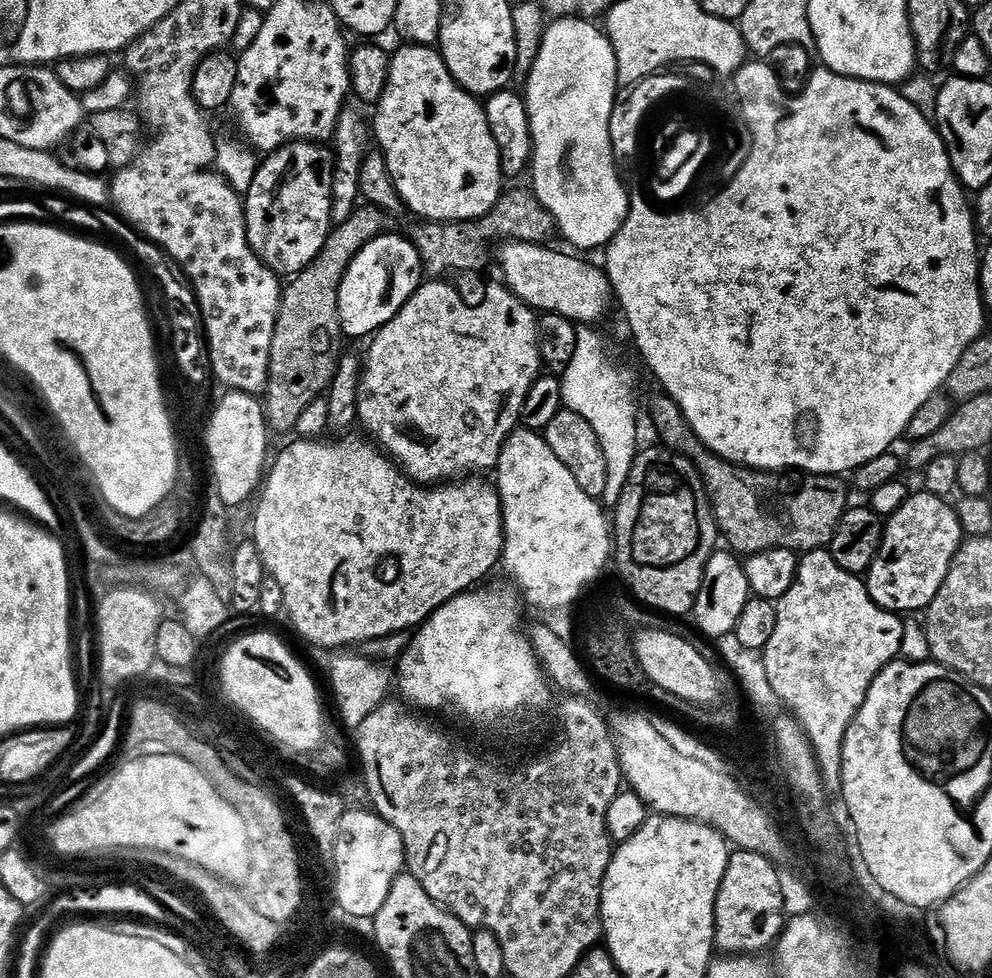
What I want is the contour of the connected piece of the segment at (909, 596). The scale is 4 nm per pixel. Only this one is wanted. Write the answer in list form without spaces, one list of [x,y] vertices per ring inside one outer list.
[[[920,490],[909,497],[909,501],[899,509],[886,524],[886,533],[883,535],[882,549],[875,564],[866,573],[868,593],[872,601],[887,612],[905,614],[904,612],[923,613],[932,603],[948,577],[948,571],[959,554],[961,545],[966,540],[966,527],[960,521],[957,509],[947,499]]]

